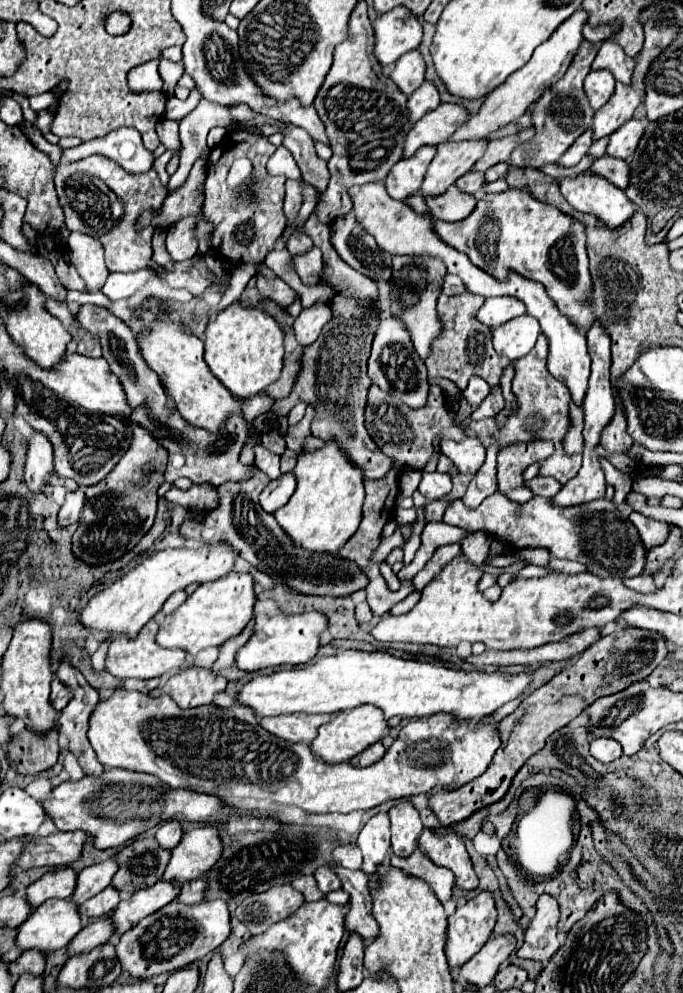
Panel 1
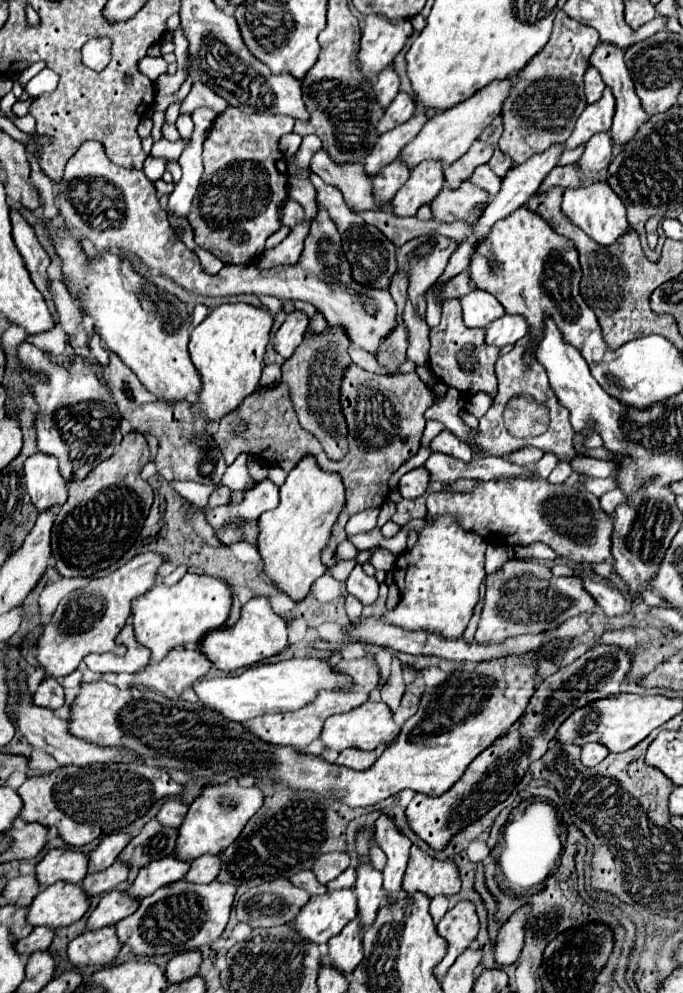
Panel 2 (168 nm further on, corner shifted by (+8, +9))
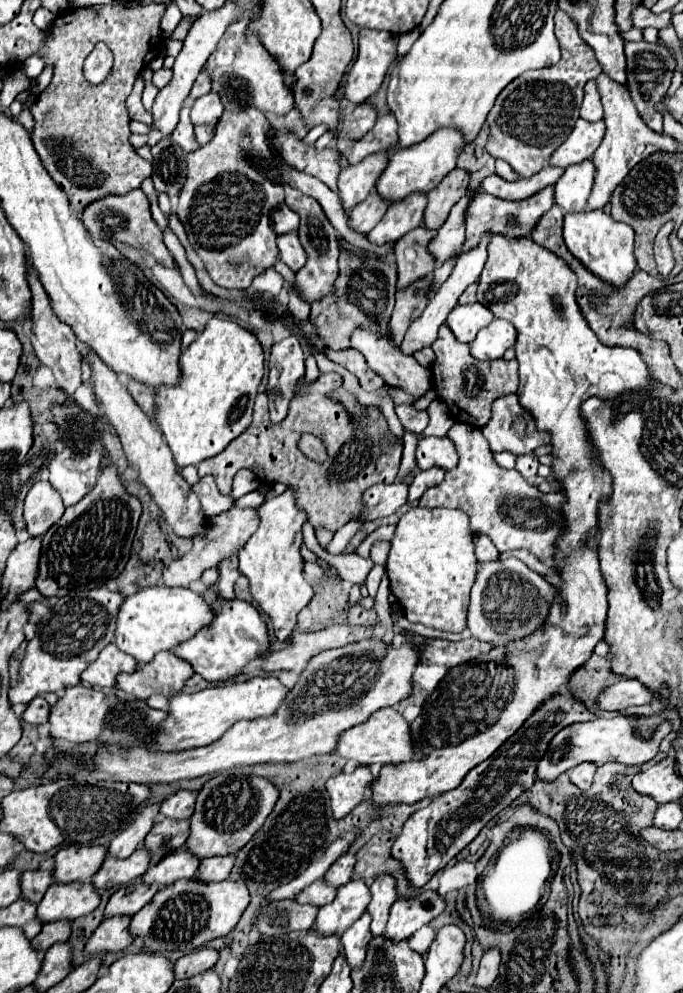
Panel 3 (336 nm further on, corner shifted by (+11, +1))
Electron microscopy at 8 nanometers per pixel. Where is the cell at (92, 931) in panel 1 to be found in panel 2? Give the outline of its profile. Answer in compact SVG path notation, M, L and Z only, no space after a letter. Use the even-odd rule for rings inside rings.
M125 887L113 889L99 901L97 909L91 913L91 917L87 921L87 929L97 931L97 929L101 929L105 925L115 925L121 919L125 919L131 913L135 913L139 903L141 903L141 899L129 897Z

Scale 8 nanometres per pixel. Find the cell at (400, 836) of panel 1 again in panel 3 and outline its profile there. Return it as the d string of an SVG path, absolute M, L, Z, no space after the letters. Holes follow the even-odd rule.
M380 873L370 885L370 905L368 913L372 915L372 935L382 935L388 921L390 905L396 901L396 877L390 873Z

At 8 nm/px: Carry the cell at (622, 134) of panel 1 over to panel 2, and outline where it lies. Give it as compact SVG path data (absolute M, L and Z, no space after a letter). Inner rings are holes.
M599 133L589 139L581 159L577 161L577 173L581 181L597 181L599 171L607 169L613 159L613 145L609 145L609 133Z

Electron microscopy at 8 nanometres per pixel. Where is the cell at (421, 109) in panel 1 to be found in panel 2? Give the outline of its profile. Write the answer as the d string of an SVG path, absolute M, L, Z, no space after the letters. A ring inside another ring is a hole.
M399 93L393 103L385 109L381 121L377 123L377 133L387 133L393 127L405 123L407 119L411 119L415 115L415 105L413 105L413 97L407 93Z

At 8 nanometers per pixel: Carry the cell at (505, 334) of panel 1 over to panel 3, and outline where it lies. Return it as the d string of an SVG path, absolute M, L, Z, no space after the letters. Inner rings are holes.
M494 319L488 327L484 327L478 337L470 343L472 355L476 359L498 359L504 355L506 349L514 347L516 343L516 329L514 325Z

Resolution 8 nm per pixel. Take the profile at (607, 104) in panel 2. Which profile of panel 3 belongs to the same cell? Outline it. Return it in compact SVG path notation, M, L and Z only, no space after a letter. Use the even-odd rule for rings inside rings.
M578 119L570 137L564 141L564 145L560 145L552 153L550 165L568 167L592 157L594 149L598 149L598 145L602 143L602 133L606 133L606 127L602 125L602 121L590 123L590 121Z

